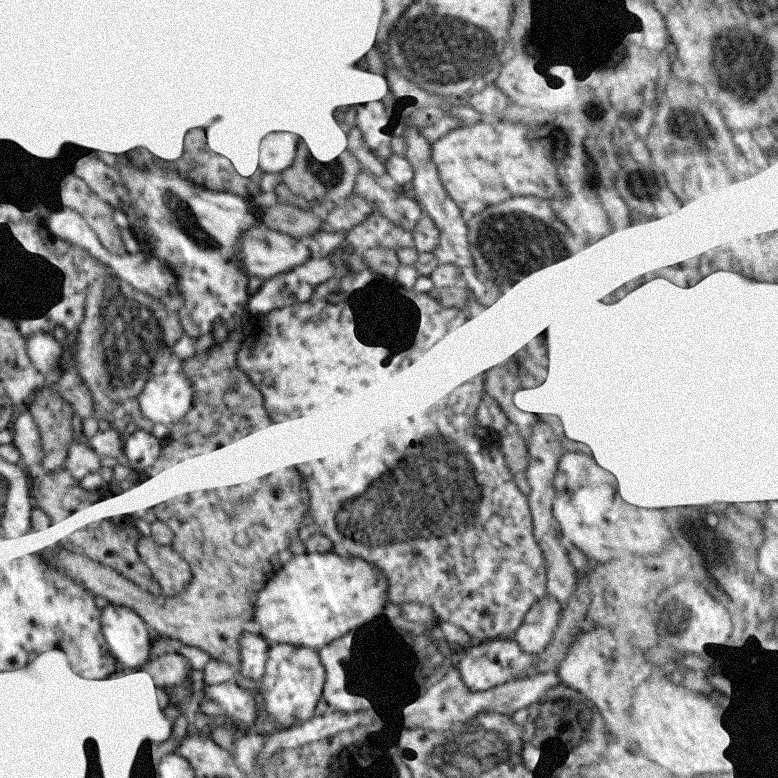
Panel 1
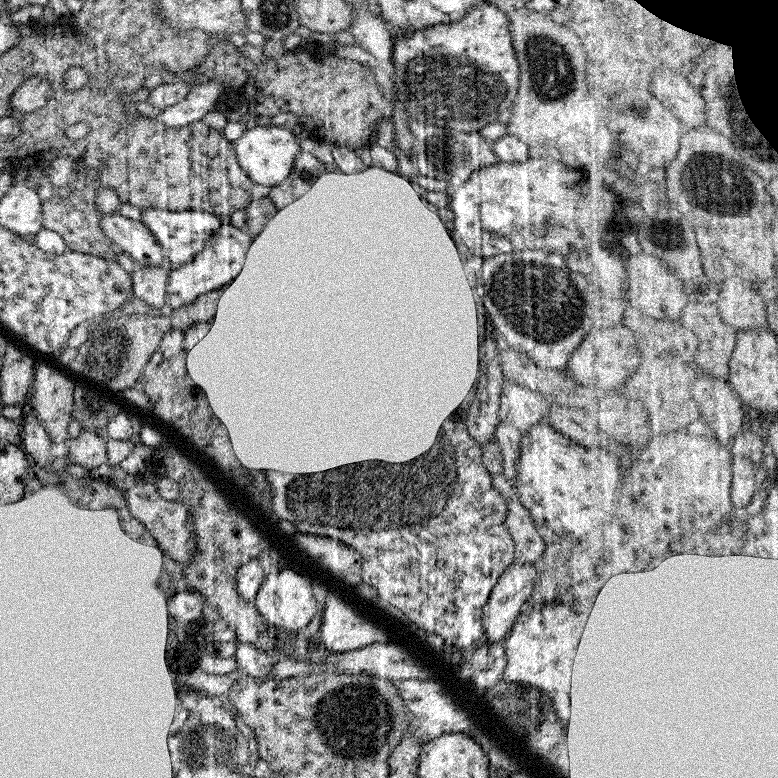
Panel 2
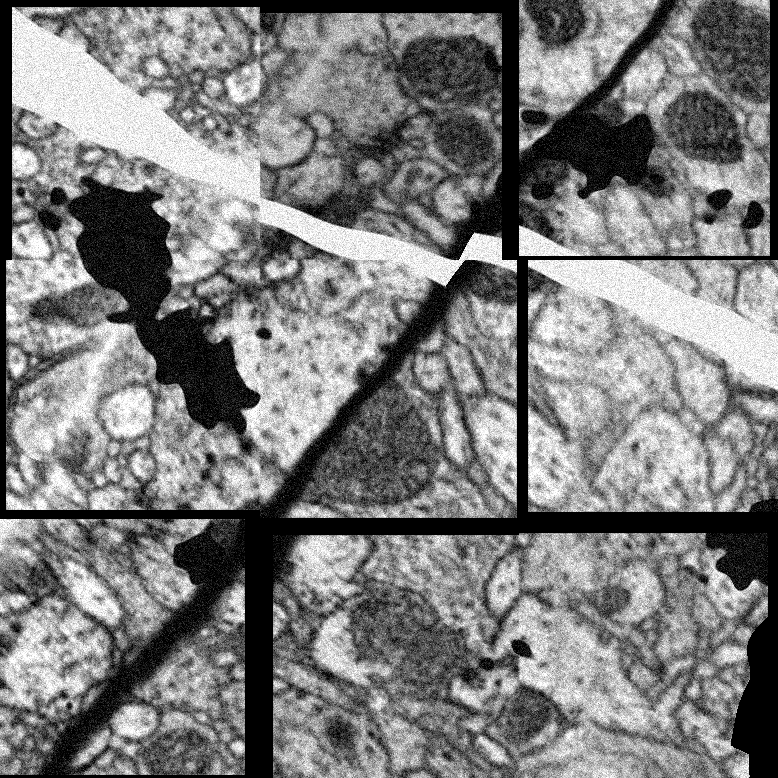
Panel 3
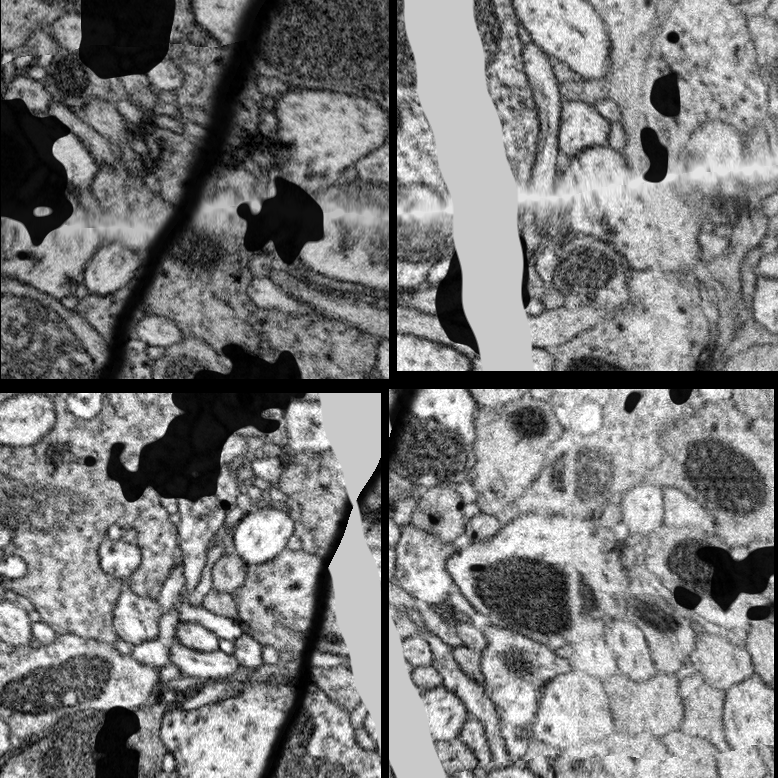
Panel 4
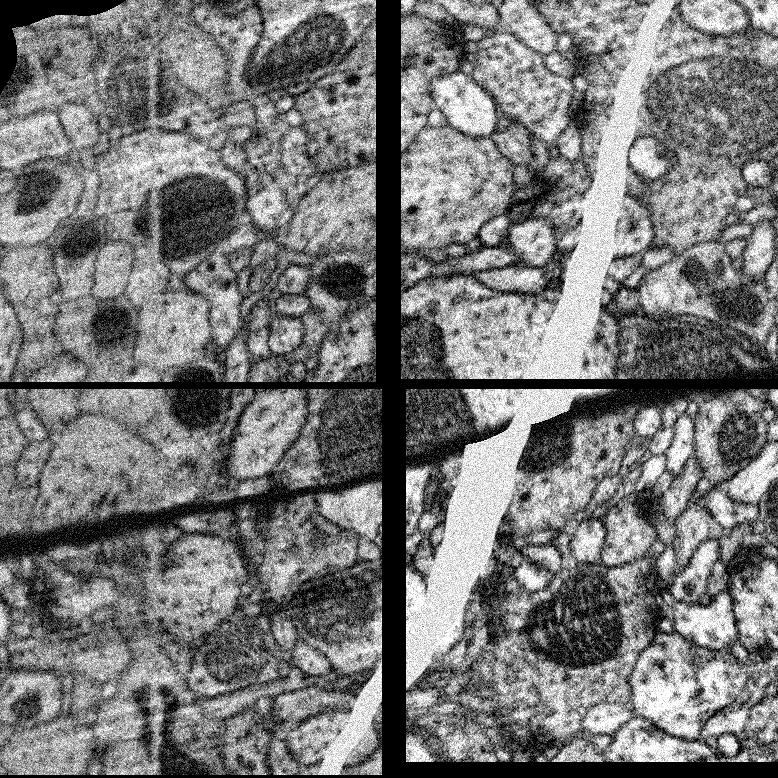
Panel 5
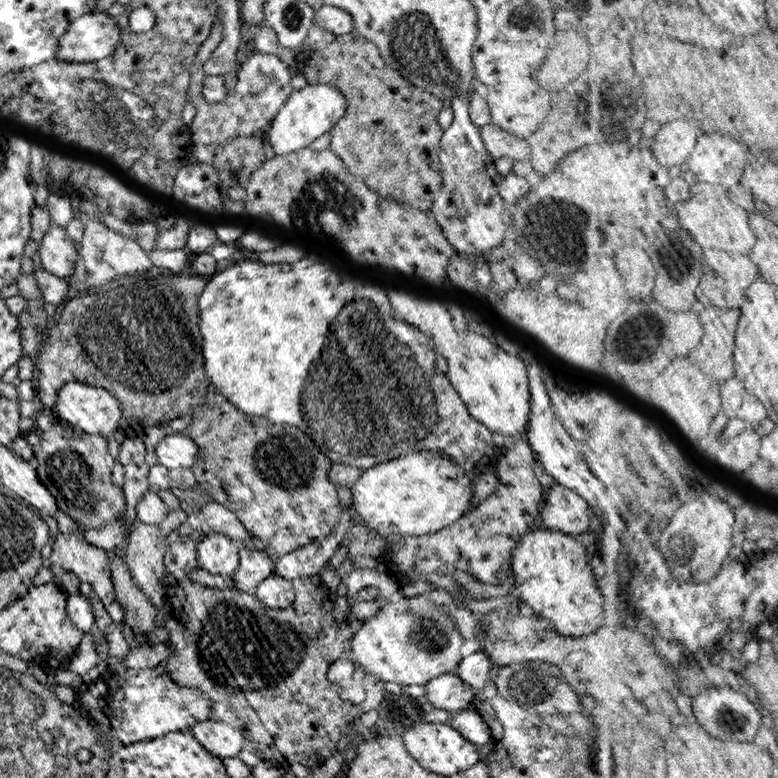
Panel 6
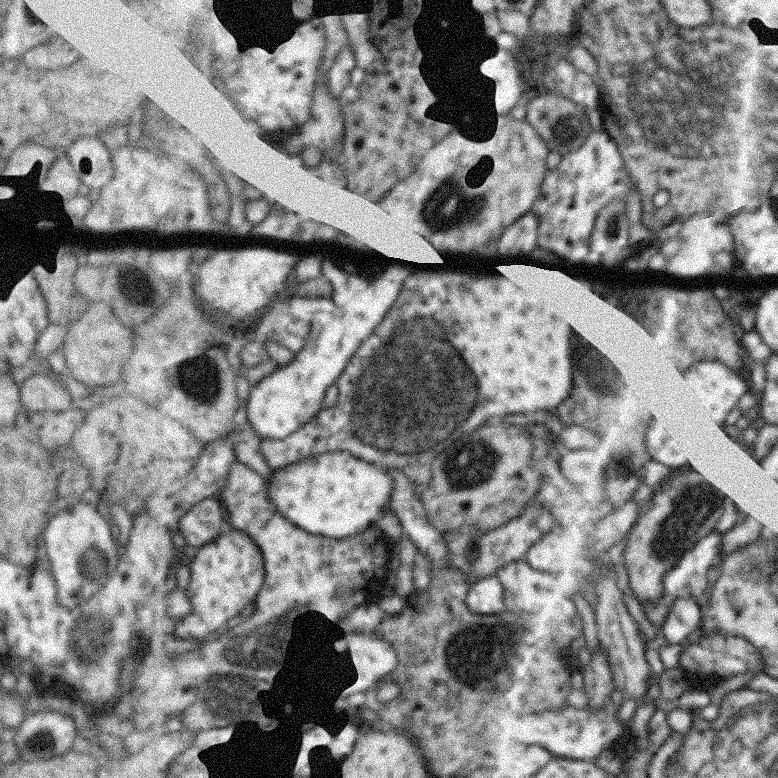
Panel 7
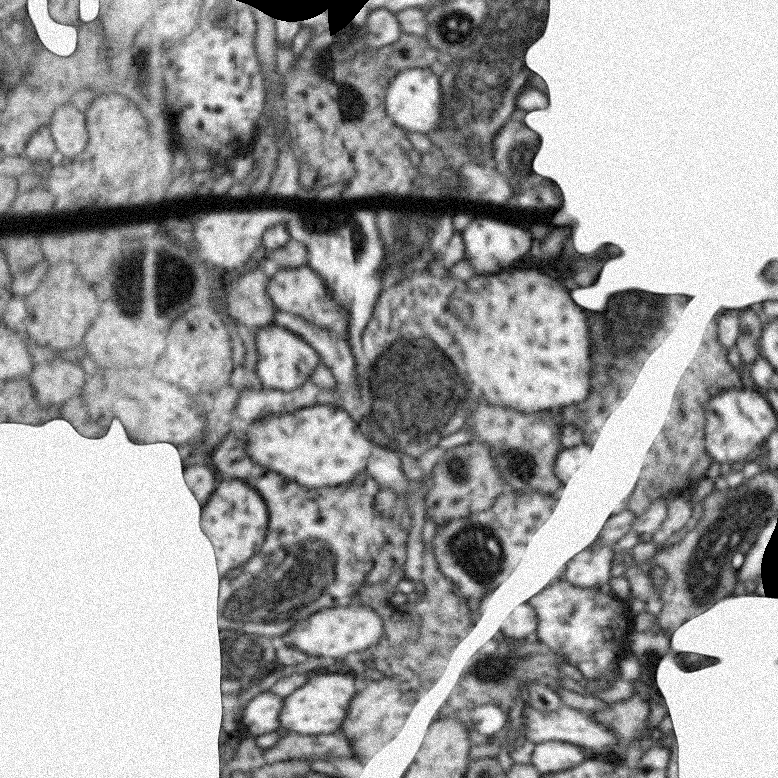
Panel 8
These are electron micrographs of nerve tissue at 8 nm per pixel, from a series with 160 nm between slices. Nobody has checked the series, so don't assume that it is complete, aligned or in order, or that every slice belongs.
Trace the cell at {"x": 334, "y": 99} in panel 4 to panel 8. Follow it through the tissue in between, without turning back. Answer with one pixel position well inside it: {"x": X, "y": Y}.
{"x": 319, "y": 446}

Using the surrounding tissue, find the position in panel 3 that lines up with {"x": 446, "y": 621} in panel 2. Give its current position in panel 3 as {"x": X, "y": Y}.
{"x": 445, "y": 611}

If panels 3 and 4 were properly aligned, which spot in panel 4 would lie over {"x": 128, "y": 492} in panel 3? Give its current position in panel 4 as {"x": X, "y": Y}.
{"x": 143, "y": 94}

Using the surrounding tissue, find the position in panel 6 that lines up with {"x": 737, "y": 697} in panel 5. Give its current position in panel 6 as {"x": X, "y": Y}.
{"x": 76, "y": 712}

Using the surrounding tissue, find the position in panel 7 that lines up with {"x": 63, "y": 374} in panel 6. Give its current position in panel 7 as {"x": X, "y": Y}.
{"x": 720, "y": 361}

